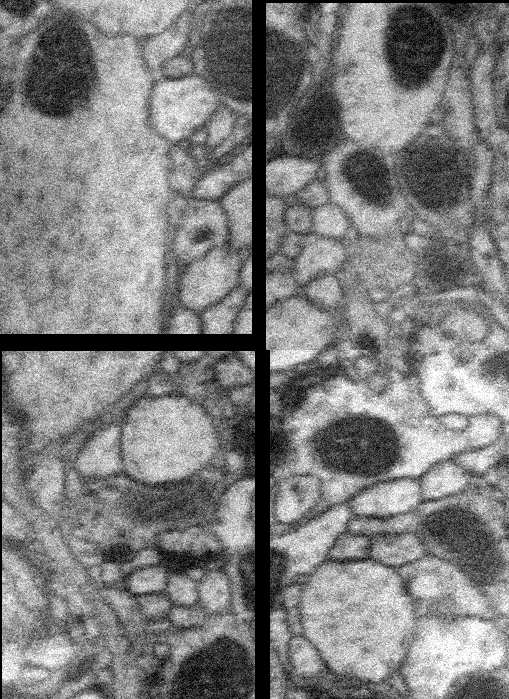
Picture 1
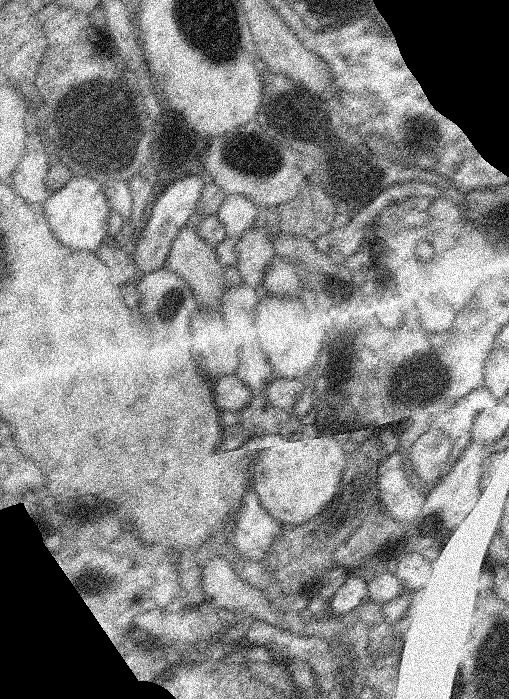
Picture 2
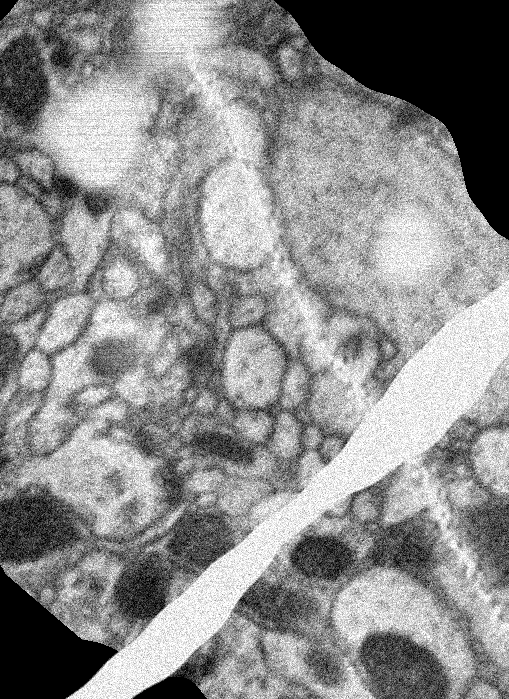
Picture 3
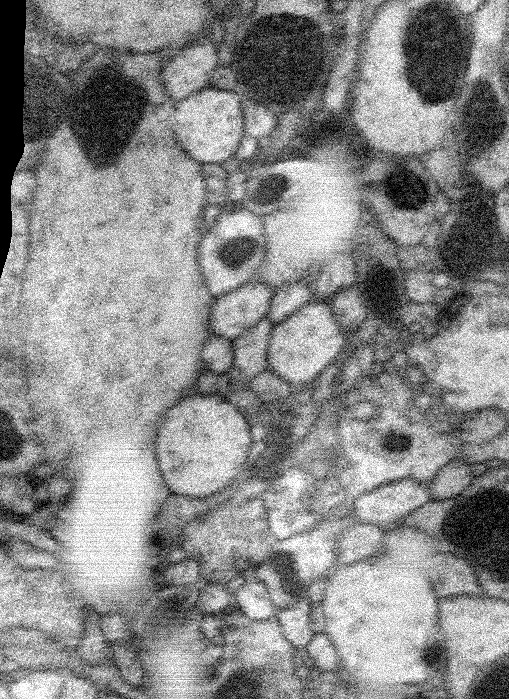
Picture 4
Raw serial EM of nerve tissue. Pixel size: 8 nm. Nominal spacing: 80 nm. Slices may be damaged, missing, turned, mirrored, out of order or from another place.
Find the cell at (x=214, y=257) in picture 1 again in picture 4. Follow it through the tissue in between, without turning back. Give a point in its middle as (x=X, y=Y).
(x=232, y=315)

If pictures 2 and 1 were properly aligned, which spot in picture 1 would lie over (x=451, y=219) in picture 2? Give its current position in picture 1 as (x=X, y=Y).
(x=499, y=348)

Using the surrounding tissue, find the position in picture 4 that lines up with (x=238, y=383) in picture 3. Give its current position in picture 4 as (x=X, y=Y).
(x=329, y=340)

